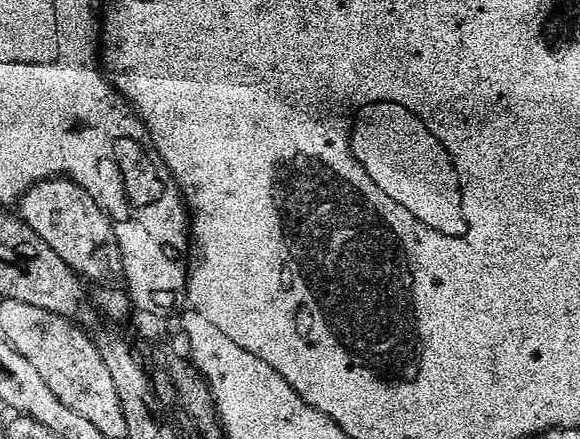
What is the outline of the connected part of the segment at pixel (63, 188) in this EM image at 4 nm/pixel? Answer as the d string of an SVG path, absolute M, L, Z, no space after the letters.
M44 178L27 188L19 199L19 217L82 279L95 278L101 284L121 274L121 249L115 240L113 223L95 200L69 178Z

